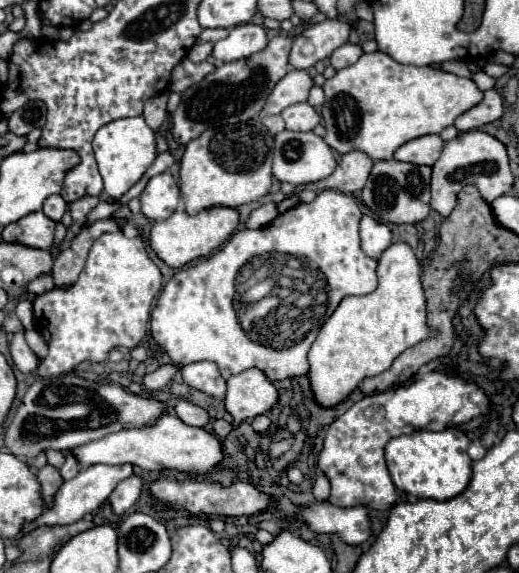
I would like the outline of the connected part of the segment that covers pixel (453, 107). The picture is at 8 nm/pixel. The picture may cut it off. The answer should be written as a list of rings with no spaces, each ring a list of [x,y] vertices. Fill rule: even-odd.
[[[383,52],[363,54],[353,66],[337,70],[333,78],[325,80],[323,90],[325,104],[321,118],[325,126],[323,140],[327,142],[327,146],[337,150],[339,154],[359,150],[365,152],[371,160],[391,160],[401,144],[425,134],[439,134],[443,128],[451,126],[457,116],[477,106],[483,96],[483,92],[471,78],[461,78],[445,70],[435,70],[431,66],[405,66]]]

